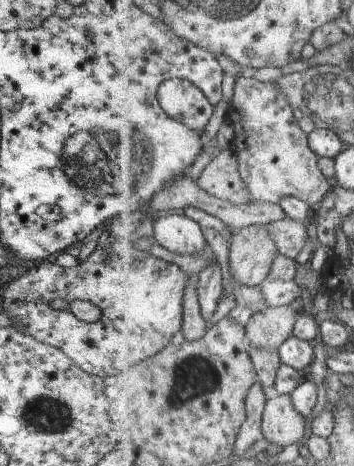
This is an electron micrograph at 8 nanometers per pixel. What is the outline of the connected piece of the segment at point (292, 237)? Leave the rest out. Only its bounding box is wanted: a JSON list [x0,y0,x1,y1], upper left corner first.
[267,217,307,258]

